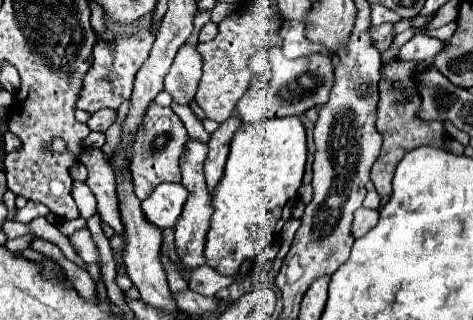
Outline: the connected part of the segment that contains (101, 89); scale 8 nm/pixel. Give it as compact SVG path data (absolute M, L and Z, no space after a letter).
M148 29L136 31L128 37L120 37L118 41L109 43L103 39L98 39L93 48L92 71L86 73L80 95L76 99L76 109L96 113L98 109L118 109L124 101L130 99L132 95L132 83L136 77L138 67L146 61L146 55L152 49L152 33Z

